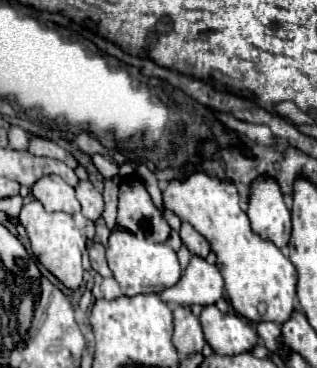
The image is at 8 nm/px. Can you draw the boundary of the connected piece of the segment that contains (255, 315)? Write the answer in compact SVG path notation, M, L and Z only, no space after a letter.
M202 172L192 174L184 182L172 180L164 190L164 204L208 240L236 314L254 324L264 320L284 324L292 316L296 310L296 268L280 248L252 232L248 216L240 208L238 190L230 180L210 178Z

